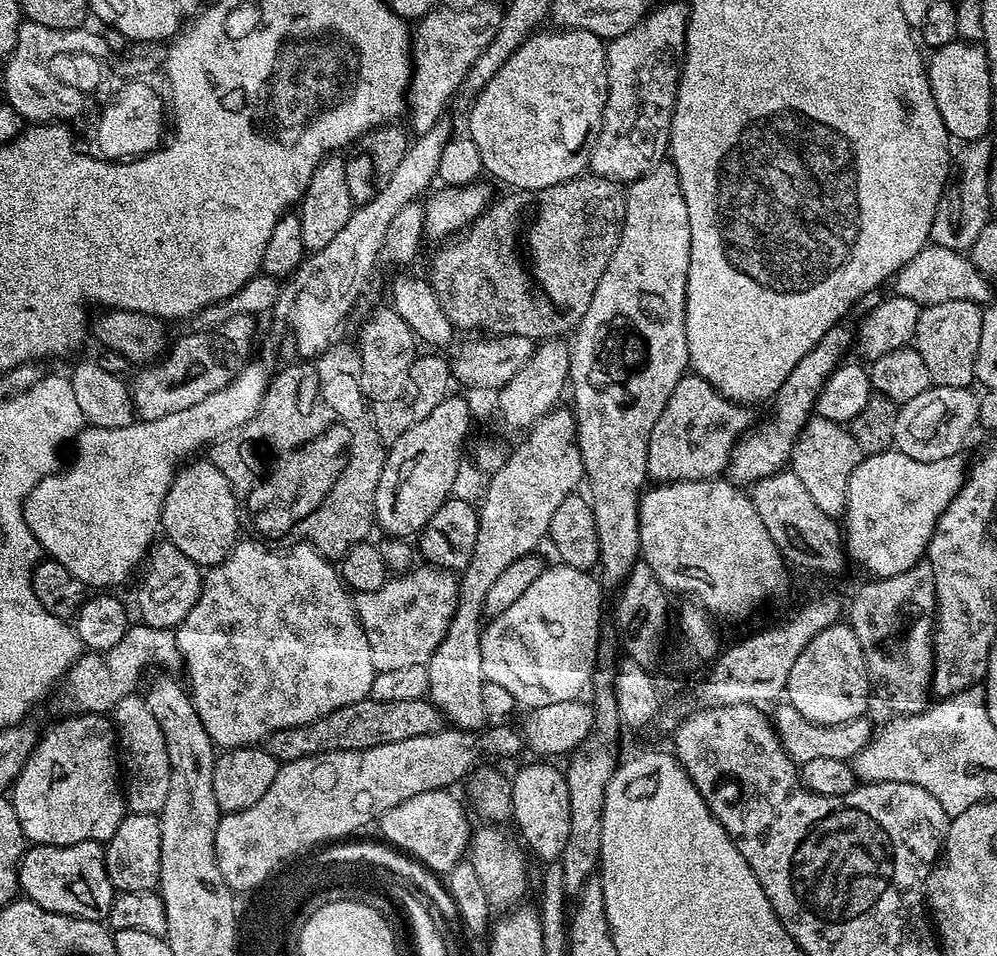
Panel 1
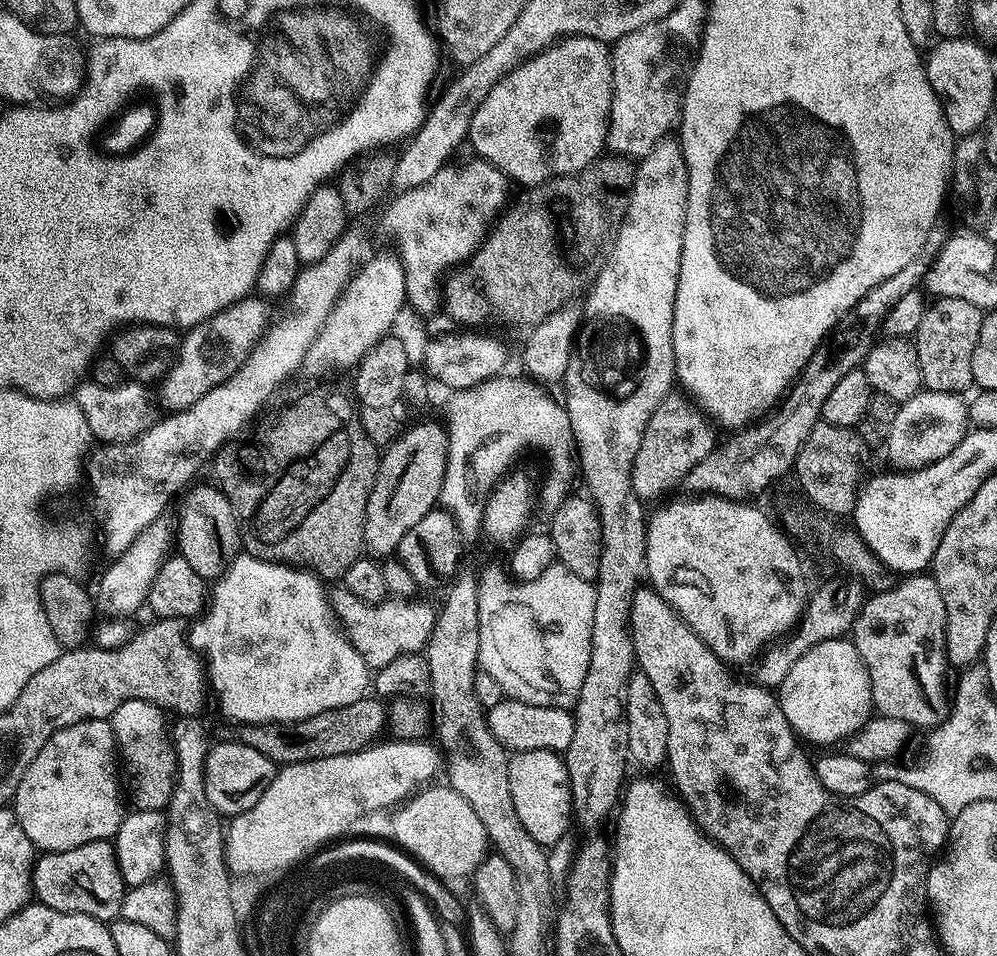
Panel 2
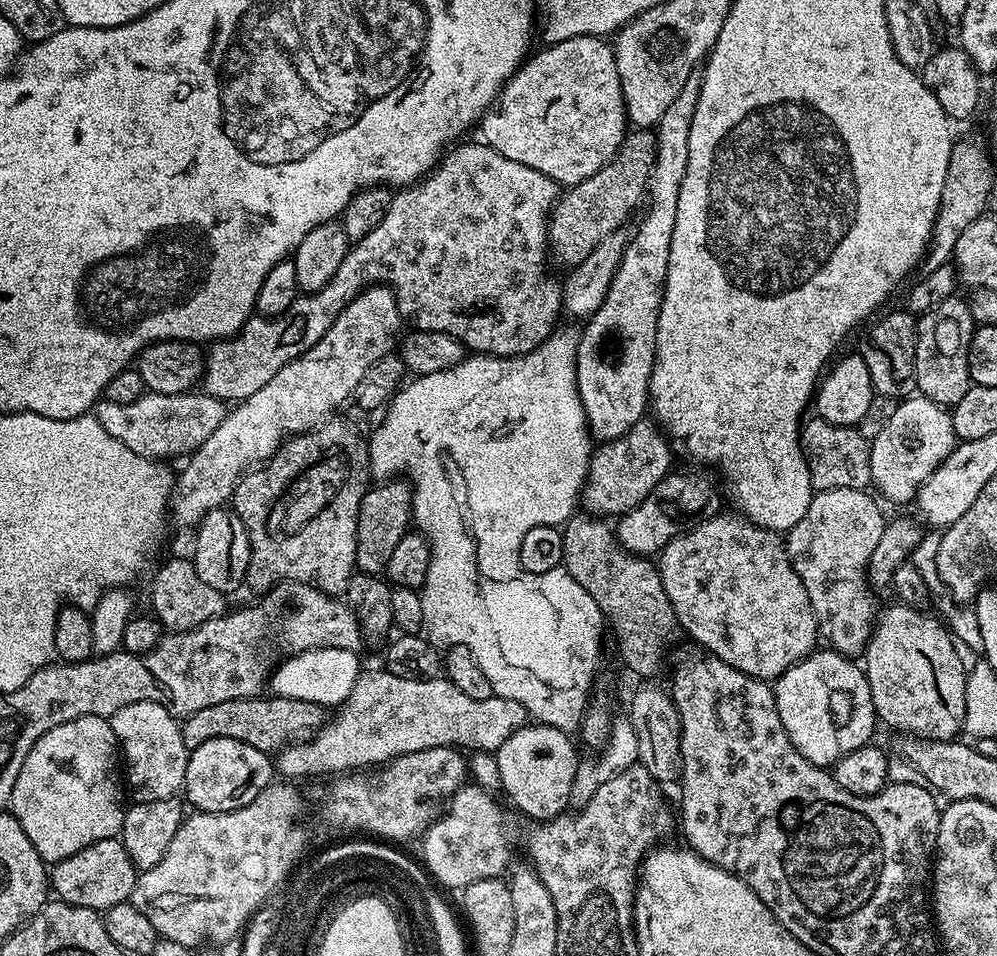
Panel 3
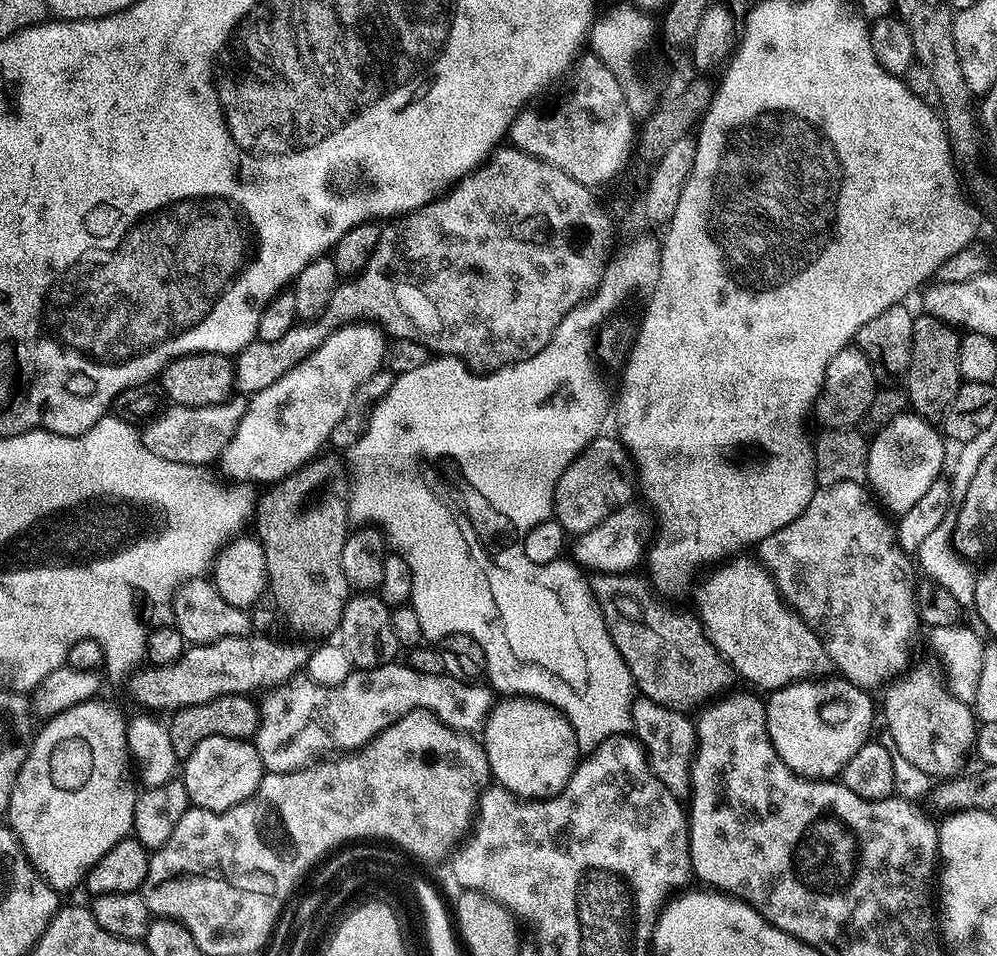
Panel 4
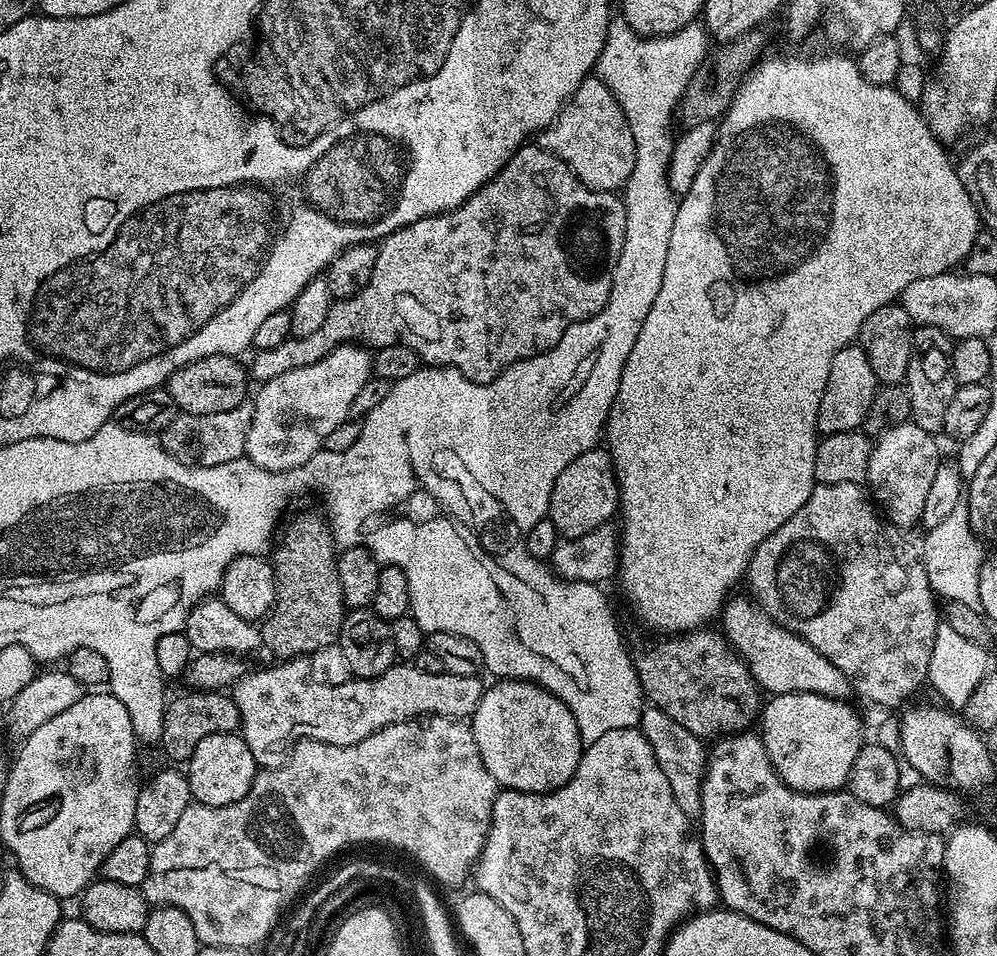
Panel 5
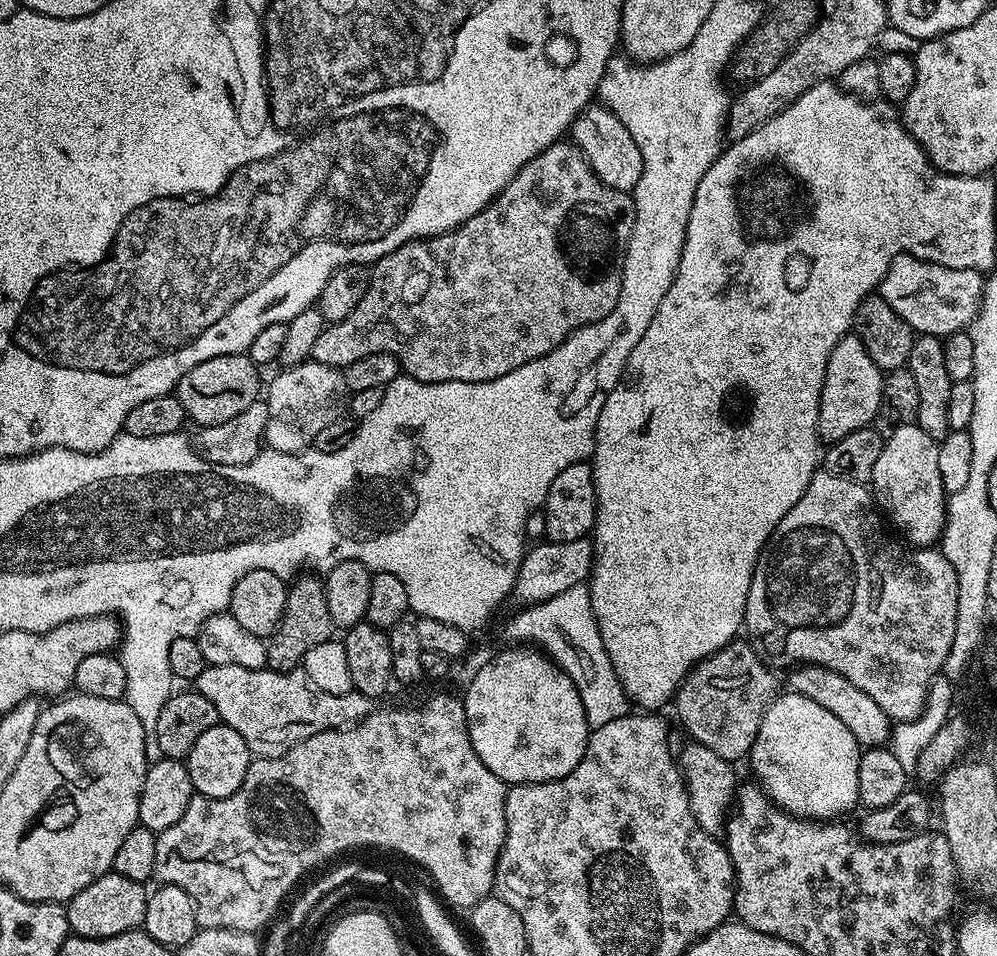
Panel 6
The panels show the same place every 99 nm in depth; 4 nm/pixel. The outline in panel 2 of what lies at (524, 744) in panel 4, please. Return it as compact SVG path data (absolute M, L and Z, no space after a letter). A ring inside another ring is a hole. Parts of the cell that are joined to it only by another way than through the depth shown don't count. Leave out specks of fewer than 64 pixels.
M526 750L515 753L509 759L508 769L510 770L510 794L514 797L514 810L518 810L518 818L522 826L534 838L534 842L551 846L556 844L568 832L568 827L573 827L572 815L572 791L568 785L568 771L564 765L564 758L561 753L551 750Z

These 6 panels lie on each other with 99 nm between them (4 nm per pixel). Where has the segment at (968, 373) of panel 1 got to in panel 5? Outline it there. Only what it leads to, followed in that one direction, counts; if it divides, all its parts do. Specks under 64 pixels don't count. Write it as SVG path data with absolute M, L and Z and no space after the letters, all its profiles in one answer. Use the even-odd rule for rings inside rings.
M922 324L912 329L910 366L904 379L910 394L911 423L933 434L943 433L946 410L950 406L950 398L954 398L958 387L952 373L953 343L953 337L934 326Z

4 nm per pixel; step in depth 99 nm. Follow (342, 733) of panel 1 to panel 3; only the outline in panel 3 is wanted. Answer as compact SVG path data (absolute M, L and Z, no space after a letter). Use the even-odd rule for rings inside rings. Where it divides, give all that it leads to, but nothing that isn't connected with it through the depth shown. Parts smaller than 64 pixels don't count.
M275 694L218 702L215 706L198 710L198 714L183 717L180 724L182 742L186 742L186 746L191 750L202 746L202 742L210 742L210 738L238 738L238 742L246 742L246 746L254 746L254 750L276 754L289 744L311 740L326 723L324 712L325 709L314 702L291 700Z

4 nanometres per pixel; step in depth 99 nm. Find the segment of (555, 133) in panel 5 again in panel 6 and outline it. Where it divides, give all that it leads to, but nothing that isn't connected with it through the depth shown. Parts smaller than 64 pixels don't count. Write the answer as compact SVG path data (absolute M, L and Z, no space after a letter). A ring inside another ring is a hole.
M593 102L580 111L571 126L570 140L606 186L626 193L638 186L638 178L642 178L642 150L638 150L638 142L630 138L630 130L626 130L626 126L622 126L603 104Z

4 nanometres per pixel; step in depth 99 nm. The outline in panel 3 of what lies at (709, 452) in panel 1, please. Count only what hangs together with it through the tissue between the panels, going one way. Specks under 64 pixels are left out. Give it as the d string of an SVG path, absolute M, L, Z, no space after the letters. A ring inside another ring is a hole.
M651 419L639 420L632 431L616 440L610 440L599 445L600 449L591 453L588 461L588 476L584 479L582 493L582 508L585 513L601 518L619 518L628 512L638 502L642 502L662 482L662 478L673 471L672 448L667 436L660 431L659 427Z

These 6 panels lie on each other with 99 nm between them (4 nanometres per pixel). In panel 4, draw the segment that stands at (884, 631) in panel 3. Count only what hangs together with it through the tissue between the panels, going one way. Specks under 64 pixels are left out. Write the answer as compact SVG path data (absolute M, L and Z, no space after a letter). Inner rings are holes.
M912 666L897 675L882 692L883 727L902 756L919 770L931 778L952 778L963 769L960 767L964 759L973 751L978 721L973 709L955 697L945 677L939 674L928 668Z

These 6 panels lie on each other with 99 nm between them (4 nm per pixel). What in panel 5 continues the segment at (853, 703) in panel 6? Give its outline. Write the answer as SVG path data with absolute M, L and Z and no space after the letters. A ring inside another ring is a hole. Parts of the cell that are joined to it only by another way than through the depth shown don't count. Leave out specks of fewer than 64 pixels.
M733 595L724 605L722 632L765 693L781 696L791 692L813 692L835 700L849 699L852 684L834 662L822 658L810 642L771 620L755 599L740 595Z

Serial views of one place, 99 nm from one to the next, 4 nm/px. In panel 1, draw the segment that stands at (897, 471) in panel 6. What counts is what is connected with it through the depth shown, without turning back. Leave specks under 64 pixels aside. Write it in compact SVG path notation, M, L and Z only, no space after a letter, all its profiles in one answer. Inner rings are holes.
M938 384L918 394L918 398L910 398L898 414L895 447L918 462L938 462L938 458L957 455L980 418L980 396L974 393L972 388Z

